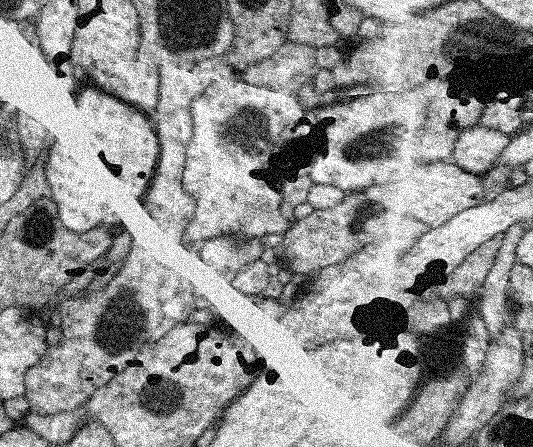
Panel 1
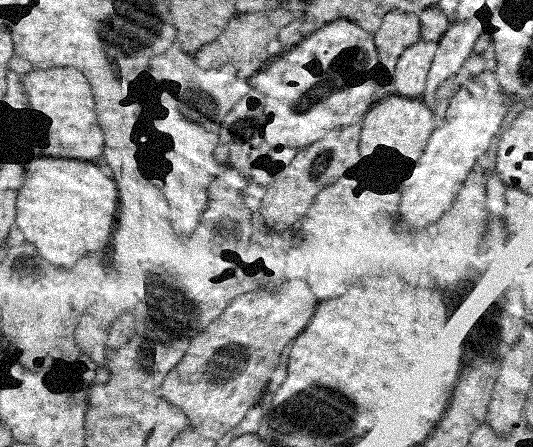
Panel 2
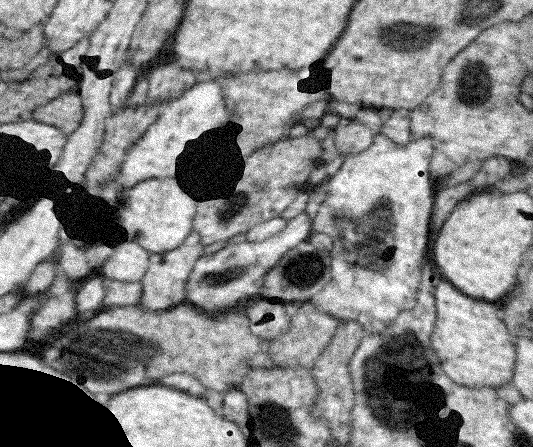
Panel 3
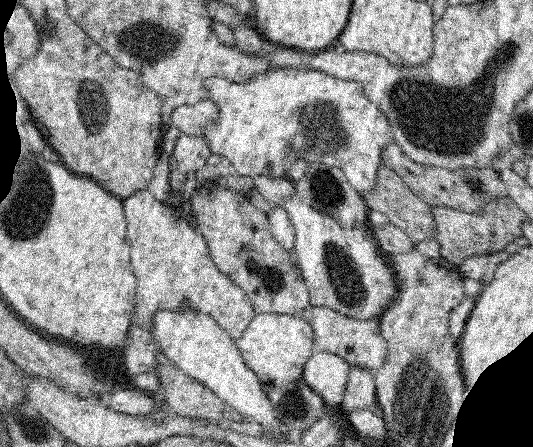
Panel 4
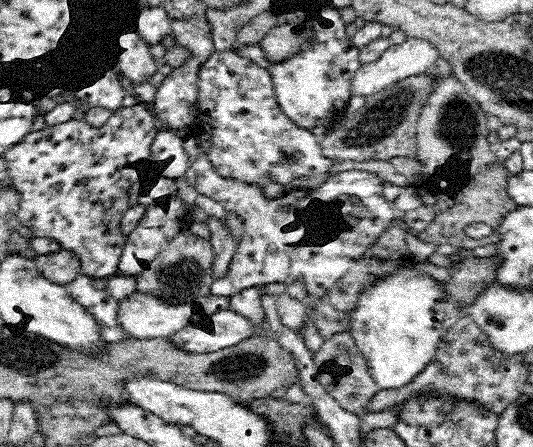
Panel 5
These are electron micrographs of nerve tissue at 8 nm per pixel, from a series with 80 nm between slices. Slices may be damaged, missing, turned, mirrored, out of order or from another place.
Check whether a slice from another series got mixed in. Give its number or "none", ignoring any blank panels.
5

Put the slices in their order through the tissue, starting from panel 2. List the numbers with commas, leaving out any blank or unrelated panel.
2, 1, 4, 3

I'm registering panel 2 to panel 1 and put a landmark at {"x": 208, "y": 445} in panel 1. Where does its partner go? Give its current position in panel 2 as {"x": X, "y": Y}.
{"x": 283, "y": 385}

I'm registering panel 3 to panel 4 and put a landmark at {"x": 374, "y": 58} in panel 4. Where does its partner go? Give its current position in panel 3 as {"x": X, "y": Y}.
{"x": 438, "y": 321}

